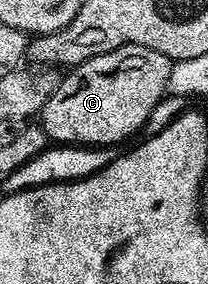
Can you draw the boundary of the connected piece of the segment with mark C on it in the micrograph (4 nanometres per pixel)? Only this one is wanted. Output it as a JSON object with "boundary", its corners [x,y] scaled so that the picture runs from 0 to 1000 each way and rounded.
{"boundary":[[[601,158],[577,165],[558,180],[519,180],[500,194],[462,194],[442,208],[423,208],[404,222],[351,232],[332,246],[337,257],[284,282],[269,320],[250,320],[250,335],[231,349],[231,363],[212,363],[202,394],[192,401],[192,437],[202,458],[221,465],[226,486],[245,500],[293,504],[303,511],[351,511],[351,514],[563,514],[577,496],[596,493],[601,482],[625,482],[721,408],[740,398],[740,380],[779,356],[779,338],[803,338],[808,327],[808,278],[817,275],[817,232],[827,218],[808,194],[769,194],[769,180],[731,180],[731,165],[654,165],[649,158]]]}

